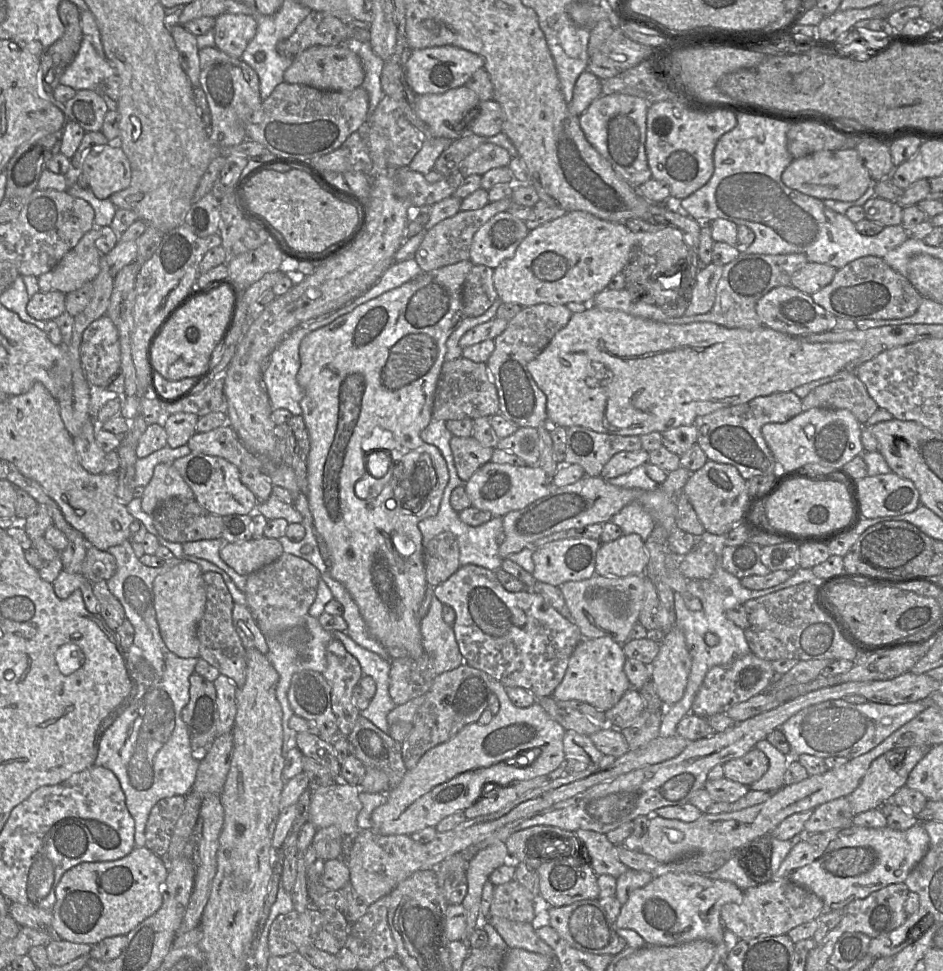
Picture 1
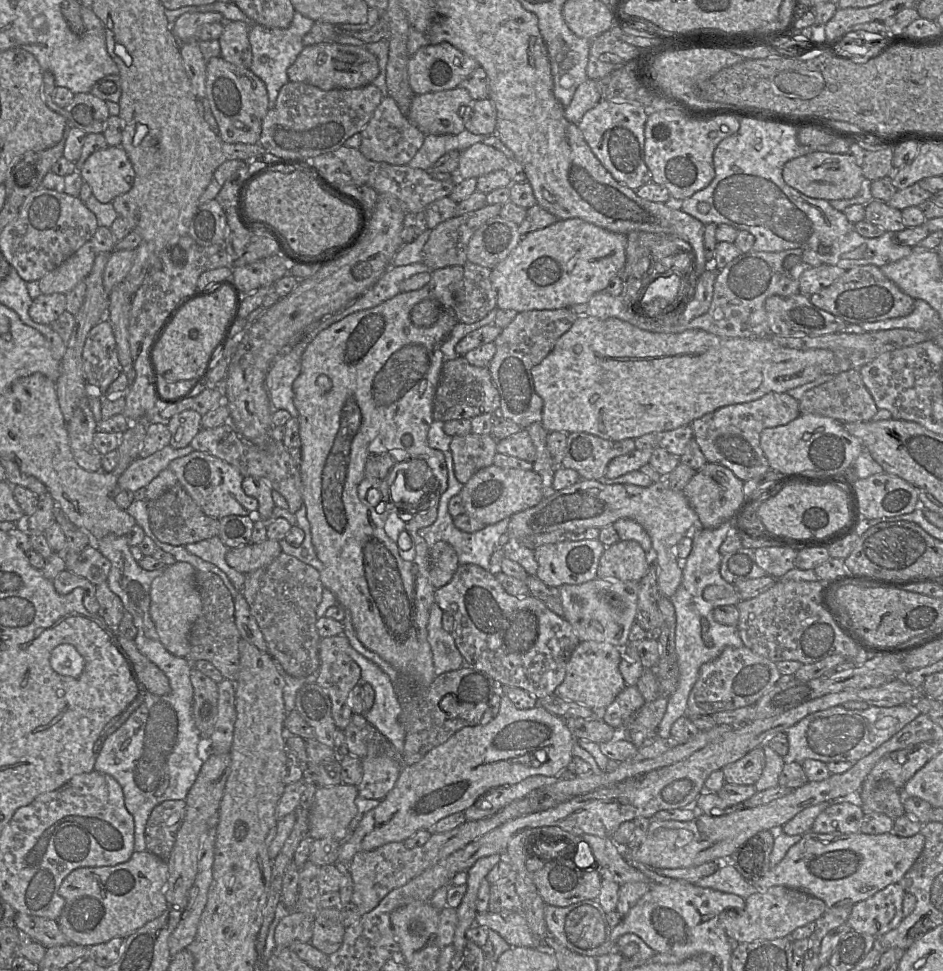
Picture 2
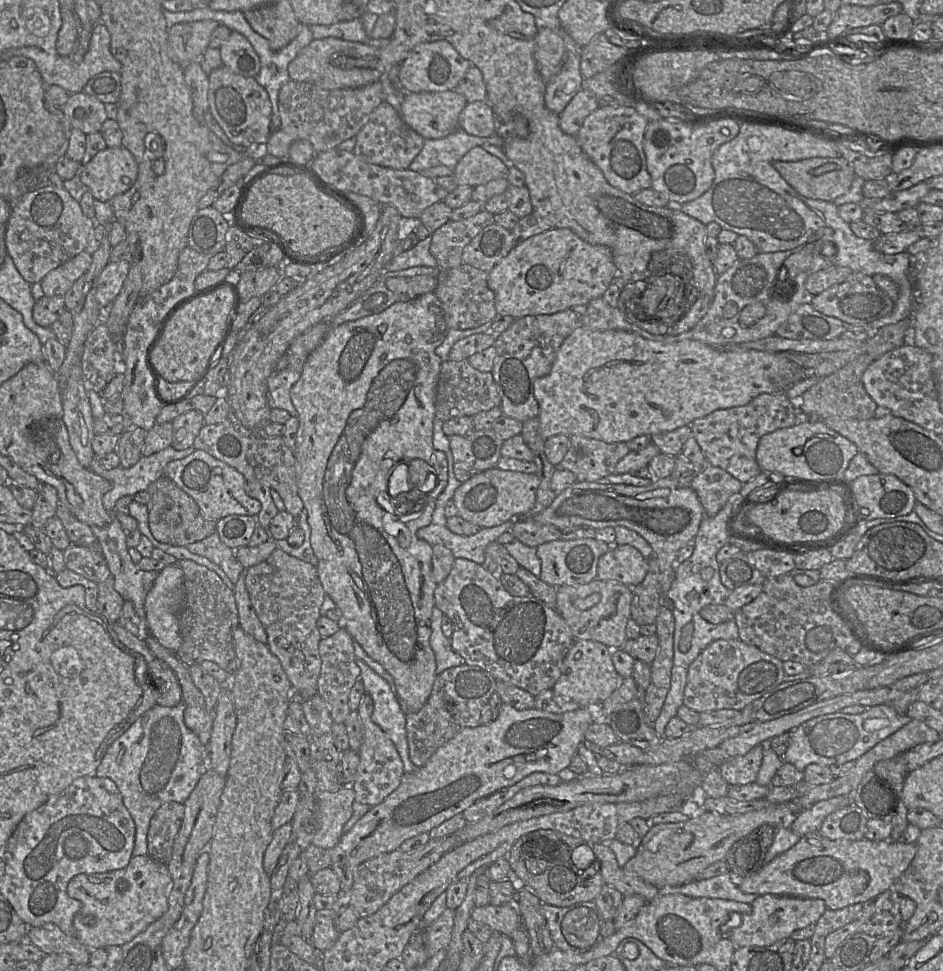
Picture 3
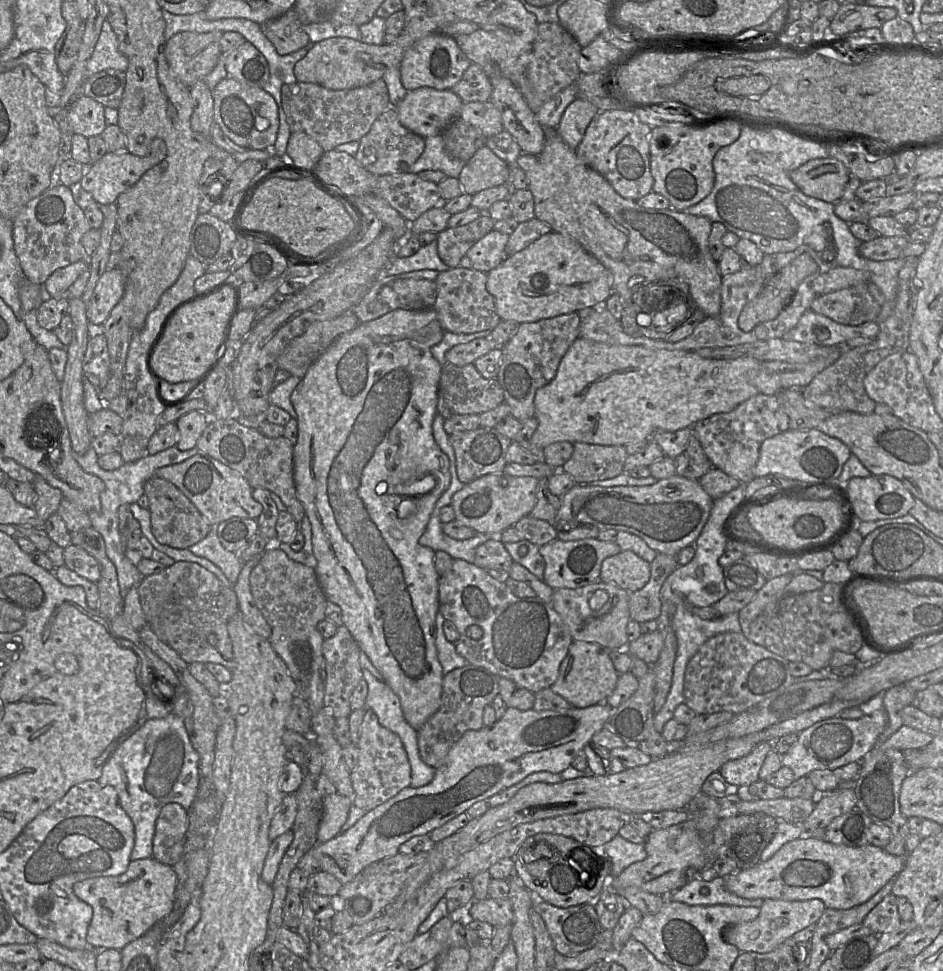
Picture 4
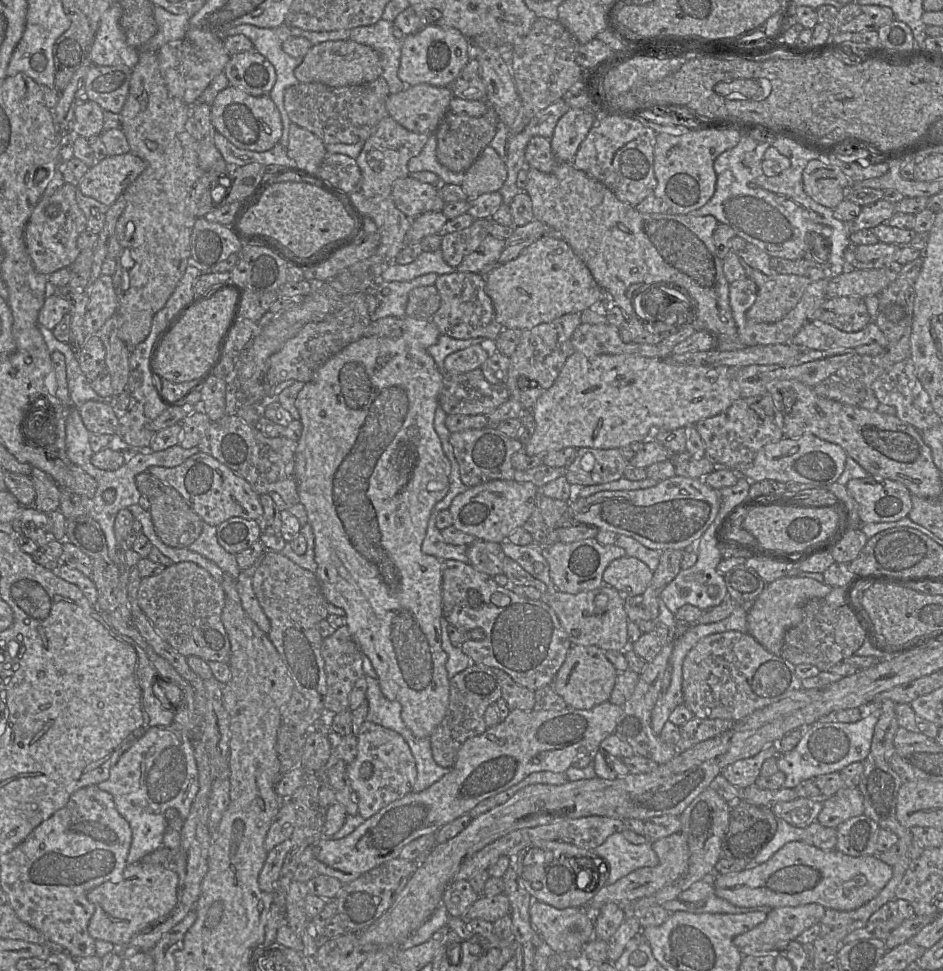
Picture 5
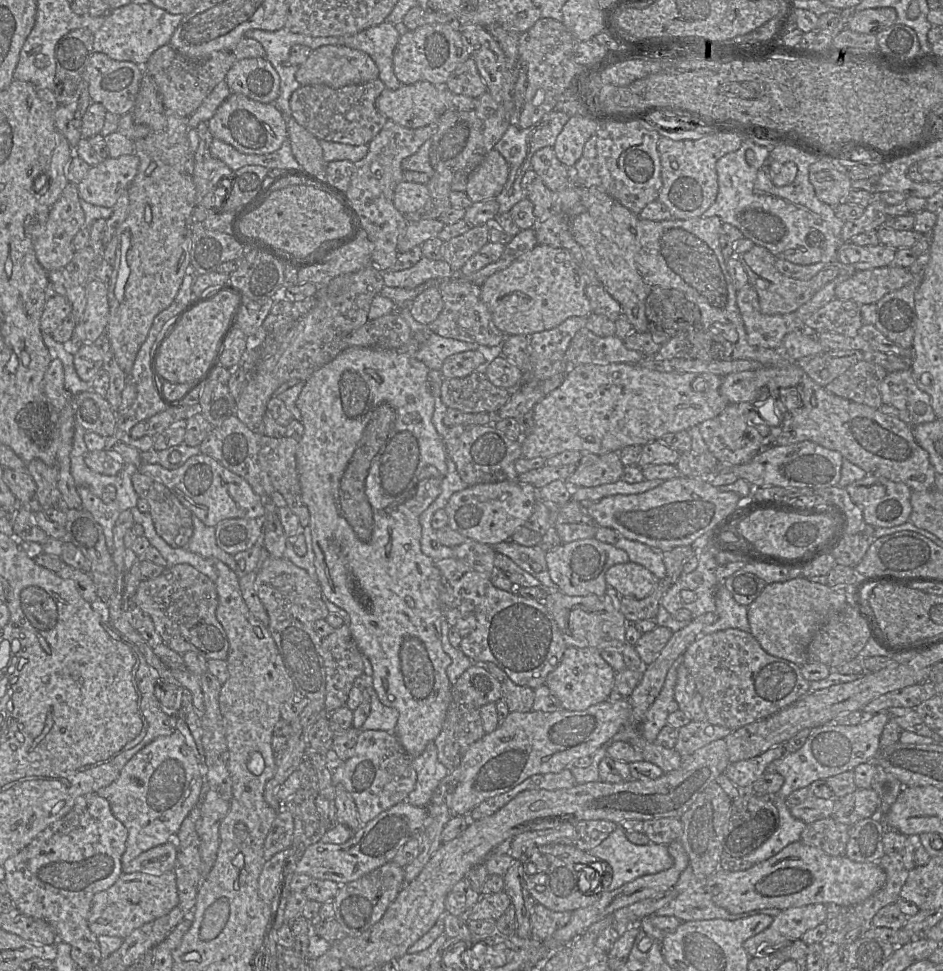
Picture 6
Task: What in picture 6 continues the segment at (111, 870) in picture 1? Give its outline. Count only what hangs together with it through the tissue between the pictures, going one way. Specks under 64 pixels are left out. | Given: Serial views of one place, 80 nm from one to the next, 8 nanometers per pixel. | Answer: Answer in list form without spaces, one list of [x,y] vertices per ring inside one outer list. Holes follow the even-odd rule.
[[[174,871],[164,873],[122,873],[108,889],[94,895],[89,928],[98,936],[115,936],[123,940],[135,929],[167,915],[178,905],[179,897]]]

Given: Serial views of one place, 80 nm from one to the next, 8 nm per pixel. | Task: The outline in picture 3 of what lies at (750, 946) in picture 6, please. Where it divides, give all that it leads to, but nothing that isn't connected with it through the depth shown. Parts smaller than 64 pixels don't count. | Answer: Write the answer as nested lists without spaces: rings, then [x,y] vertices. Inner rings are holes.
[[[774,894],[757,896],[751,906],[751,913],[741,914],[742,917],[738,925],[737,922],[733,922],[732,925],[730,920],[725,924],[726,933],[724,935],[727,934],[727,937],[736,947],[769,946],[781,939],[790,937],[796,930],[817,923],[827,909],[826,903],[822,899],[778,896]]]

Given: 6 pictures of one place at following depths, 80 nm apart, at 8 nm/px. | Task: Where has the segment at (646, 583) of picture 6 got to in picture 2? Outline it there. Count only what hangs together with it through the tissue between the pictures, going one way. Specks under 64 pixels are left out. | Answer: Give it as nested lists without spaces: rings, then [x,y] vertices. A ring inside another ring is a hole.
[[[619,540],[605,547],[597,578],[639,582],[650,565],[650,554],[635,540]]]

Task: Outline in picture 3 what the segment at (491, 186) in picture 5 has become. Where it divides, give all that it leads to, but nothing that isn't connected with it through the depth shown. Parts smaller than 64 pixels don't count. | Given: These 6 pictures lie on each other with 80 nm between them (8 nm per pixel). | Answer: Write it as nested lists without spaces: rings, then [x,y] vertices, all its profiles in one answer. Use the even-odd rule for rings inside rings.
[[[476,146],[458,162],[454,177],[458,186],[467,185],[474,188],[494,179],[505,178],[509,166],[482,146]]]

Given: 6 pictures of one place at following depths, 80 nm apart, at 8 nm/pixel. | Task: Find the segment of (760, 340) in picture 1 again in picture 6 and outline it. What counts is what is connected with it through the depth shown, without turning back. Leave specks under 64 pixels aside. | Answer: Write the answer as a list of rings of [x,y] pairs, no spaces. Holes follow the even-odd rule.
[[[588,363],[570,366],[563,383],[534,406],[534,428],[529,435],[522,437],[520,441],[522,457],[526,459],[533,459],[537,457],[549,458],[564,451],[571,450],[579,452],[589,452],[599,455],[610,452],[620,452],[623,448],[631,445],[644,446],[650,442],[661,439],[666,434],[676,433],[682,430],[688,430],[693,426],[699,426],[699,424],[701,424],[702,422],[718,416],[729,405],[729,401],[727,400],[727,398],[723,396],[720,392],[721,381],[721,376],[712,373],[661,372],[629,363]],[[699,380],[705,380],[707,382],[708,387],[705,391],[696,391],[693,389],[695,382]]]

